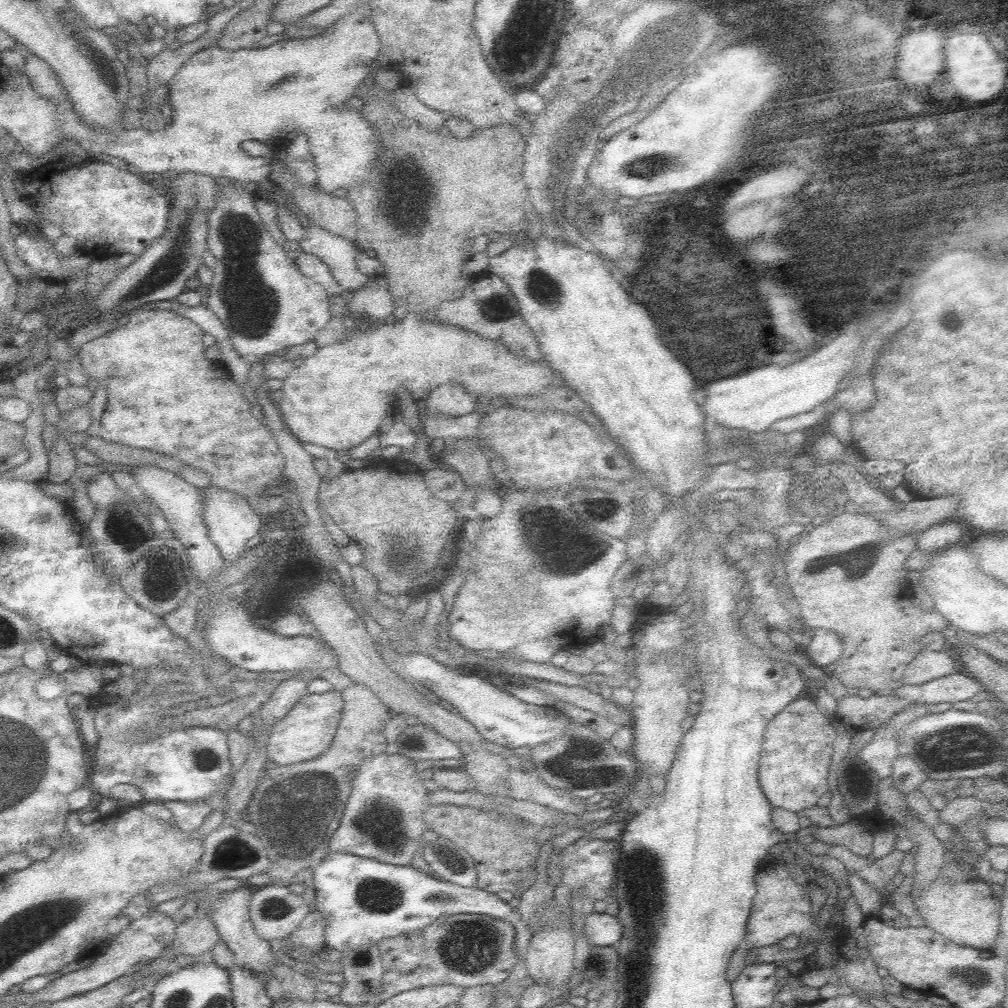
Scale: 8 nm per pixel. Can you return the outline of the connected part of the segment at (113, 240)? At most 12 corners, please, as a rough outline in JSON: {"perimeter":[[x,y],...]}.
{"perimeter":[[50,161],[27,196],[93,259],[138,257],[170,205],[108,161]]}

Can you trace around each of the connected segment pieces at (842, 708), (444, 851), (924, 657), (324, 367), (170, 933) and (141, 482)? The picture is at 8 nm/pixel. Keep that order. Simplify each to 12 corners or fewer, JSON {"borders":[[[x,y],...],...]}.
{"borders":[[[897,696],[837,698],[835,722],[876,729],[908,706]],[[438,837],[420,855],[434,876],[476,886],[473,858]],[[922,650],[904,684],[921,686],[958,672],[948,652]],[[408,314],[290,369],[303,444],[348,452],[405,386],[494,403],[558,382],[496,340]],[[152,908],[130,922],[88,967],[63,974],[26,1006],[96,990],[156,958],[177,917]],[[158,465],[128,468],[185,547],[199,583],[223,566],[202,489]]]}

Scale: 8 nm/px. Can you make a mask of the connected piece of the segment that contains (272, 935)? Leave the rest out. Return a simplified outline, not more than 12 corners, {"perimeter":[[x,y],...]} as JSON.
{"perimeter":[[286,886],[252,889],[256,934],[284,940],[308,914]]}

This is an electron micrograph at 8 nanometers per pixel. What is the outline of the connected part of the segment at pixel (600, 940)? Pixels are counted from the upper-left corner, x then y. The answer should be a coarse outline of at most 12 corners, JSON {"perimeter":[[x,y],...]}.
{"perimeter":[[590,913],[583,928],[593,946],[616,946],[622,927],[615,916]]}

